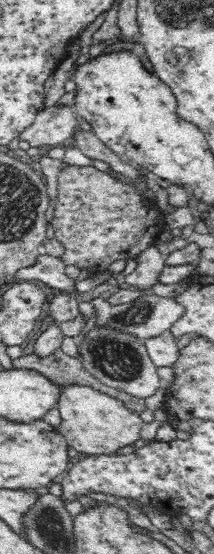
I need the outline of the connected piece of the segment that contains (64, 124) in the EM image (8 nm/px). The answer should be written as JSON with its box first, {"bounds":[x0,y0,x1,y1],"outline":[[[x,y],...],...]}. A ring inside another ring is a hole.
{"bounds":[19,106,80,148],"outline":[[[72,106],[43,108],[37,113],[34,123],[19,135],[19,139],[37,148],[42,145],[62,146],[63,141],[76,133],[78,121],[80,119]]]}

